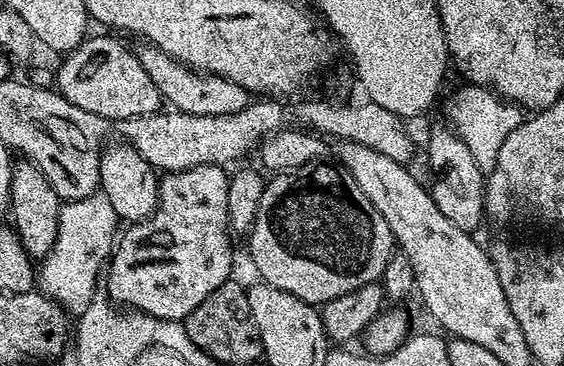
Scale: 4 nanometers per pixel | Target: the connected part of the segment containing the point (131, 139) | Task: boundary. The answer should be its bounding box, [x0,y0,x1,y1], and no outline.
[119,101,288,173]

